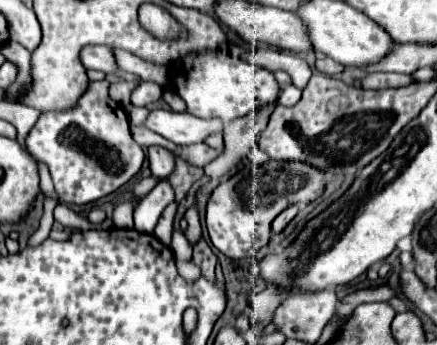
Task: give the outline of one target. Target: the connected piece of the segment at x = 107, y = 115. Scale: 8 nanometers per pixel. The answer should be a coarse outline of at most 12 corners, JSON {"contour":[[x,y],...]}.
{"contour":[[108,81],[24,141],[64,205],[86,205],[144,161]]}

